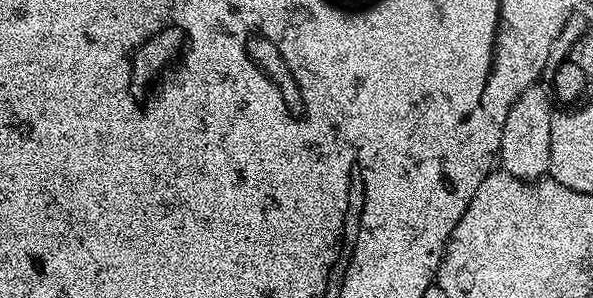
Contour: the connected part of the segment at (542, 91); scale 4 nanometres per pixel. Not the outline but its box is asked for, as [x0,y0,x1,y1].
[499,83,555,180]

